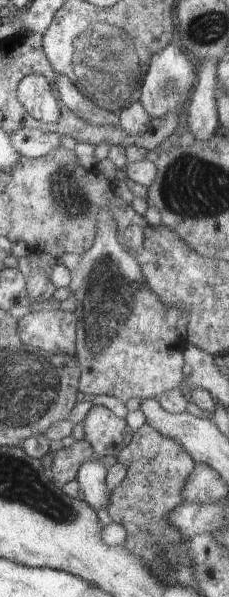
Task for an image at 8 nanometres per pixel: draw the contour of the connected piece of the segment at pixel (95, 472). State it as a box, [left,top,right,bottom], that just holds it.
[77,458,110,510]

